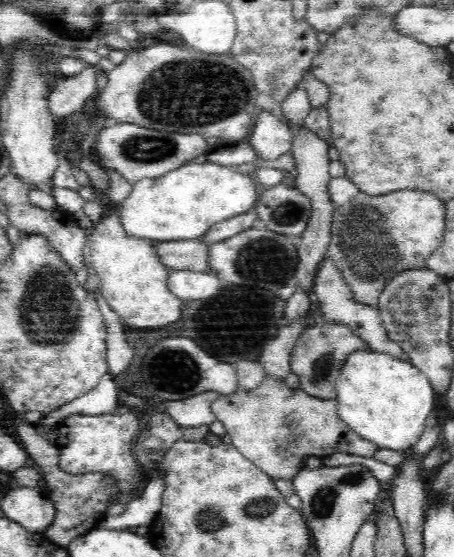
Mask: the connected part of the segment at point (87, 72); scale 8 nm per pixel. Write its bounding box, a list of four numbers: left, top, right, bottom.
[48,63,98,118]

